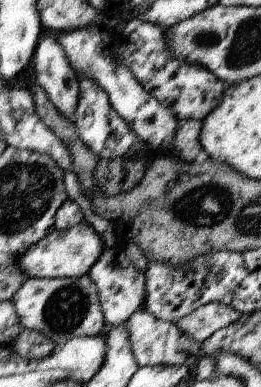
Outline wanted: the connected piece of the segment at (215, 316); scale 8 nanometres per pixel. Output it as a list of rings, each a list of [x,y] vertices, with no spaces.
[[[212,302],[200,306],[194,312],[179,319],[175,326],[182,334],[190,336],[192,339],[195,339],[196,343],[201,344],[214,332],[237,322],[242,315],[241,312],[230,306]]]

